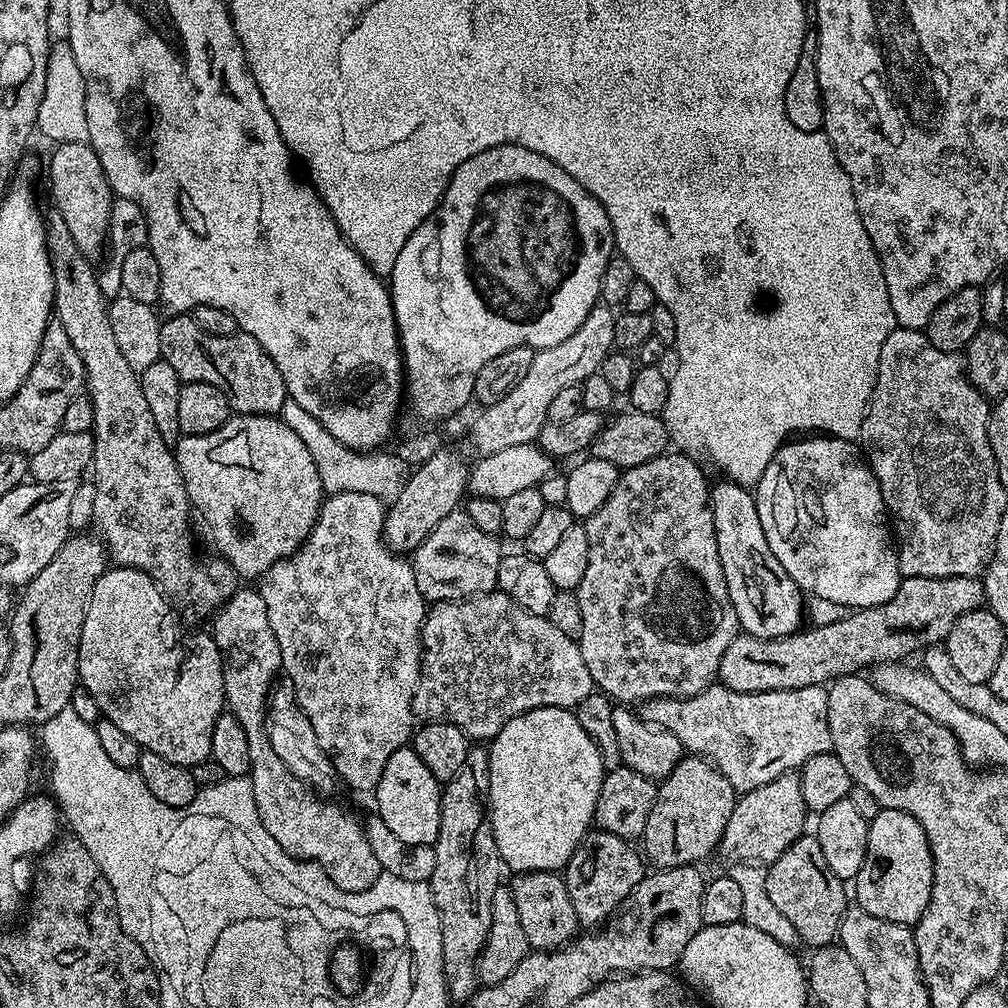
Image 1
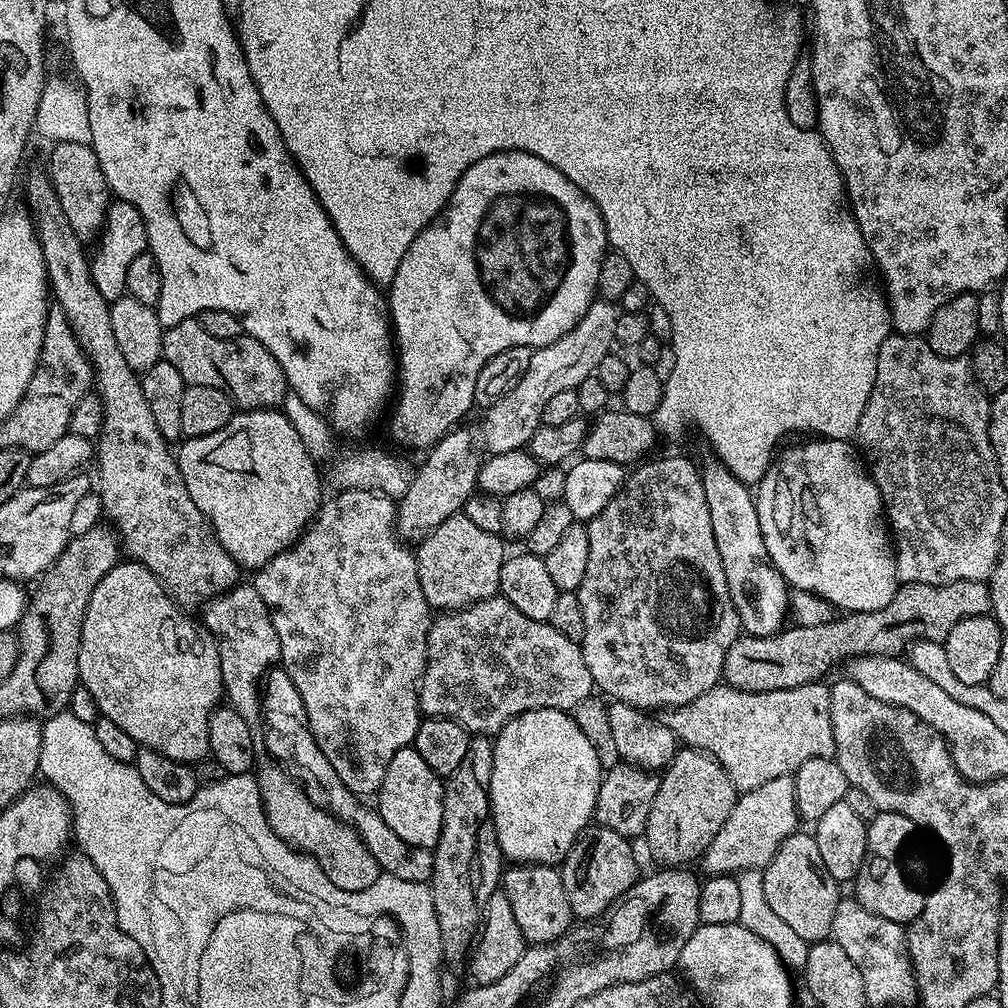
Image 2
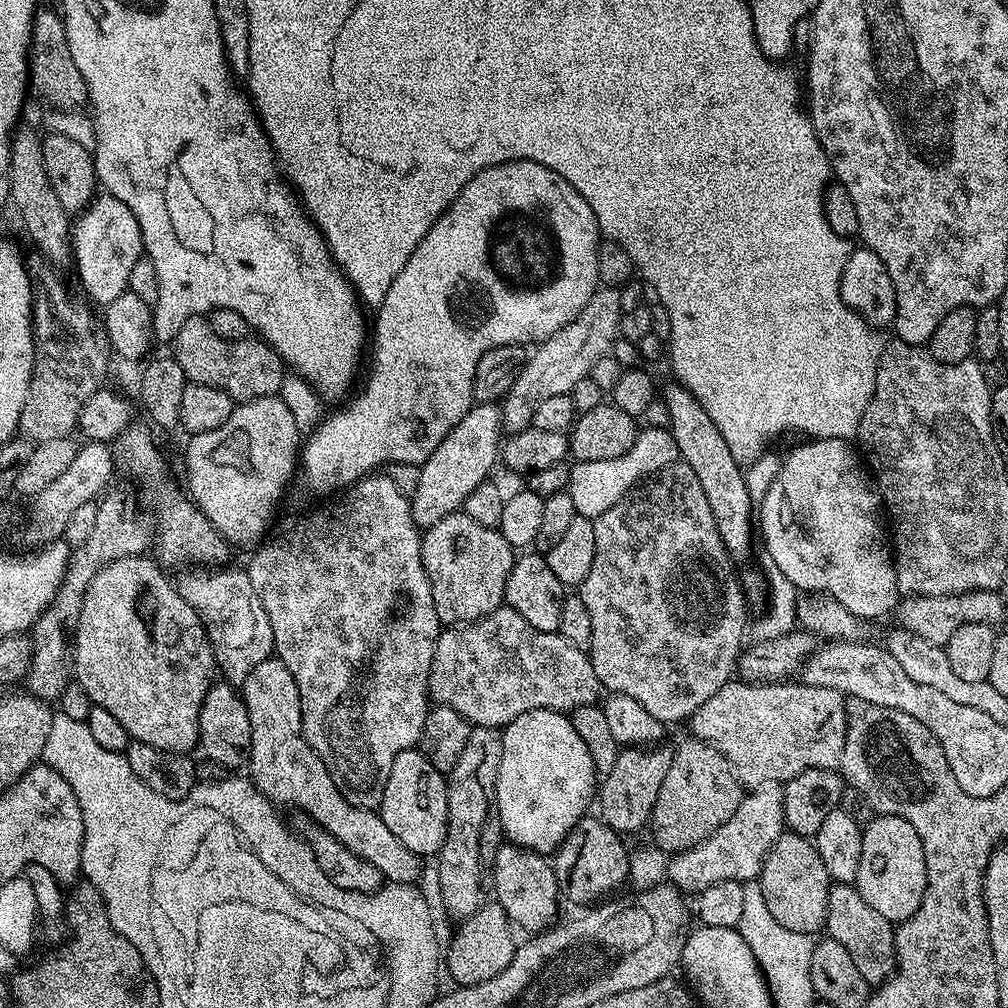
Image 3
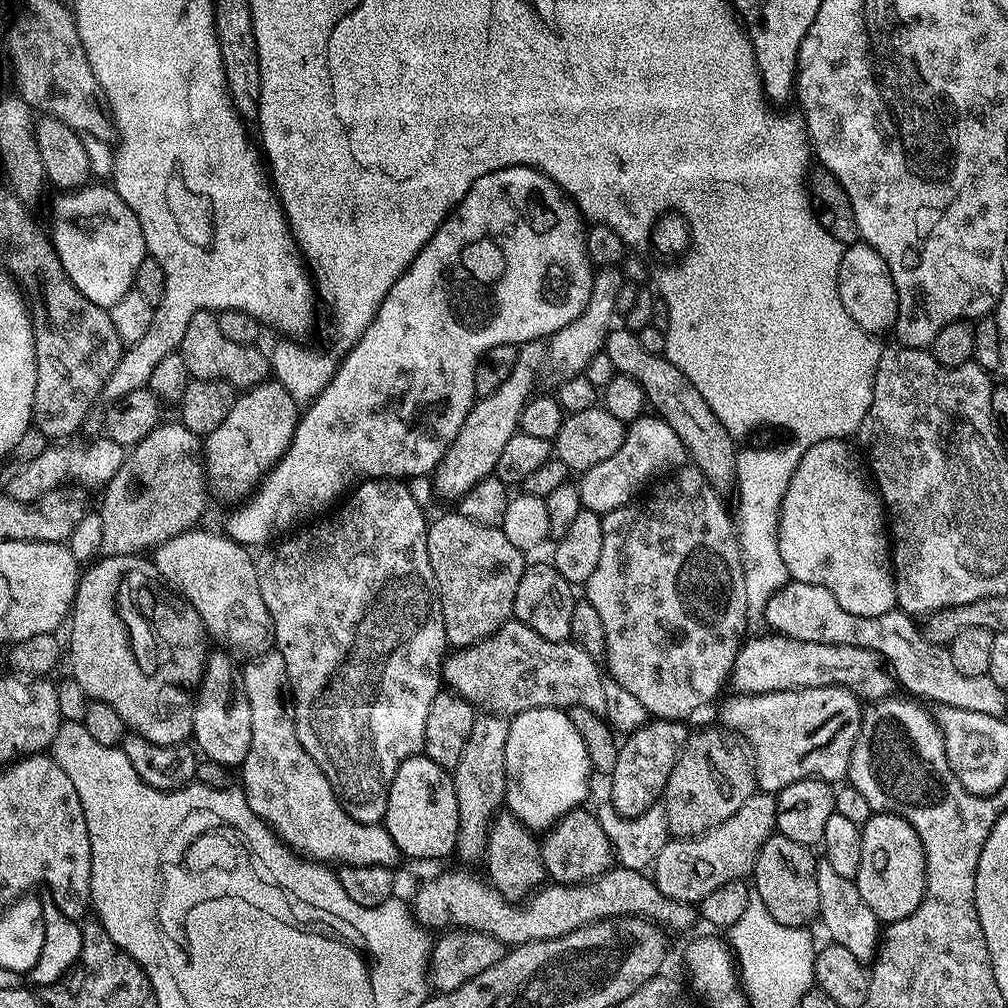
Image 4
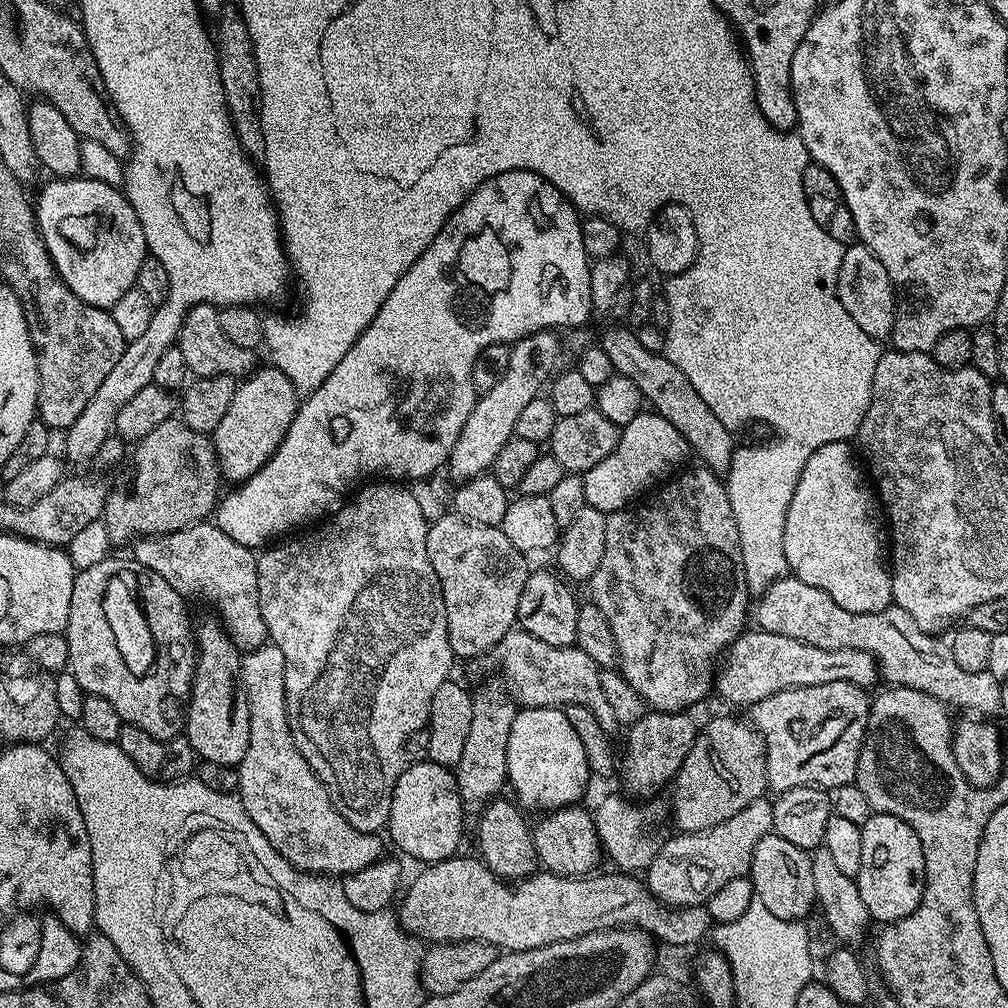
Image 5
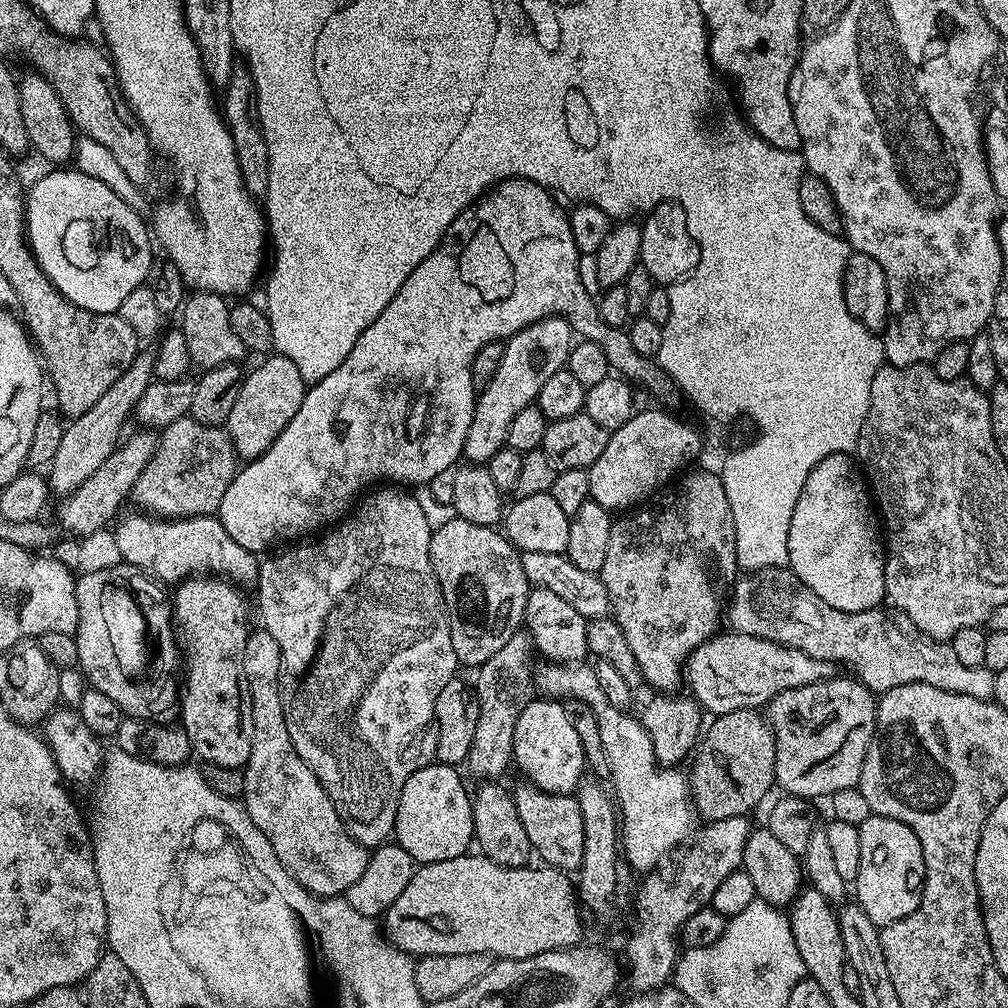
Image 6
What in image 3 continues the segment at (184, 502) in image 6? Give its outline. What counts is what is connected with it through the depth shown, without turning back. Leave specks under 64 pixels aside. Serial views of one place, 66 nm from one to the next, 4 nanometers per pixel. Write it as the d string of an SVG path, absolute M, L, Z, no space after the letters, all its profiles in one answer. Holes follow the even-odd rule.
M105 491L98 503L98 519L94 522L94 534L90 538L86 538L86 542L82 542L82 546L71 549L68 558L68 569L58 594L30 629L34 647L32 650L32 665L26 677L26 688L31 695L45 702L56 702L59 701L60 695L66 690L66 686L70 682L70 637L76 631L76 623L82 614L84 595L90 586L90 582L94 582L94 574L98 574L98 570L102 570L107 564L118 558L139 556L147 553L149 548L150 528L149 525L148 528L144 525L144 520L140 517L140 512L136 509L135 498L128 492Z

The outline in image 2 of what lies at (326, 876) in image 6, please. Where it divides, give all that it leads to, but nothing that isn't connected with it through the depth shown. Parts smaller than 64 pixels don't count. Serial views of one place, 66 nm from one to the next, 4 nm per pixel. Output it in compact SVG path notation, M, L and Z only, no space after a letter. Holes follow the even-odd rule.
M273 666L268 669L262 681L262 695L260 697L260 711L262 713L262 744L268 747L268 752L273 761L279 762L299 783L304 792L323 812L331 812L341 823L352 828L360 836L374 854L381 873L403 878L405 882L422 882L428 884L432 879L434 870L433 849L422 846L410 846L410 842L402 842L390 826L386 826L375 807L367 808L365 801L356 796L338 778L334 766L318 750L318 742L314 742L314 734L308 728L306 710L302 706L302 694L298 694L298 686L290 682L290 674L286 674L283 666Z

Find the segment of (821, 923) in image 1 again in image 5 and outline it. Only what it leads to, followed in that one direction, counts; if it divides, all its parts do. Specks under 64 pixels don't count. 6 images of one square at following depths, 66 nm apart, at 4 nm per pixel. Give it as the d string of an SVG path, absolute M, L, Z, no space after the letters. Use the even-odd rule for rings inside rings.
M769 834L754 846L750 879L756 899L766 905L766 910L783 920L803 921L817 907L814 894L814 866L811 855L805 849L786 842L786 838Z

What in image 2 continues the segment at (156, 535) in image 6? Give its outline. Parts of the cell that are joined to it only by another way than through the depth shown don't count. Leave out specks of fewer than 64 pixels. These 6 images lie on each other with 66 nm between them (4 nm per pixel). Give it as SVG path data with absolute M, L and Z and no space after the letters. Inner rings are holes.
M241 582L228 592L213 596L203 605L202 611L202 623L211 632L218 646L227 703L235 712L242 714L242 718L246 718L251 728L259 729L262 713L258 685L268 669L280 658L280 643L274 630L272 615L268 613L256 587L247 582Z

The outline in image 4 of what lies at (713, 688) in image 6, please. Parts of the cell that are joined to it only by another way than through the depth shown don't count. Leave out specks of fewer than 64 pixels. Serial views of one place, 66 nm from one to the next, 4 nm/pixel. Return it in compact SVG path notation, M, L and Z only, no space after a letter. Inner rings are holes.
M770 634L758 640L745 639L732 667L730 684L737 693L790 692L793 688L845 688L864 702L887 700L897 690L894 679L883 656L862 646L802 642L789 636Z

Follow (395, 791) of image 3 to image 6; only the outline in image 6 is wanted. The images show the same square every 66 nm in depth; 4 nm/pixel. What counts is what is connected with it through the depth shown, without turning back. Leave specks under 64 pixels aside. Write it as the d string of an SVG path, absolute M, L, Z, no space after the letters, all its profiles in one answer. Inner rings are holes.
M428 762L414 770L406 778L406 786L402 786L394 840L417 865L446 862L446 858L458 858L473 847L470 788L456 772L459 771L451 764Z

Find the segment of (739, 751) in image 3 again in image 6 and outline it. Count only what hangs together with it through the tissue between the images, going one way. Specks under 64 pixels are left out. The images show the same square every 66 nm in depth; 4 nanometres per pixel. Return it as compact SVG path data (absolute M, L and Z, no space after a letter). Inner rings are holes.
M837 675L835 678L819 680L816 684L810 686L798 686L794 690L786 690L782 694L778 694L772 699L771 704L766 708L766 719L772 725L772 733L776 739L776 784L784 787L783 791L790 796L802 796L805 798L813 798L812 796L824 796L830 798L838 790L846 790L847 788L857 787L860 783L860 775L862 774L862 762L866 762L866 750L872 741L872 735L876 729L876 705L877 697L855 678L849 678Z

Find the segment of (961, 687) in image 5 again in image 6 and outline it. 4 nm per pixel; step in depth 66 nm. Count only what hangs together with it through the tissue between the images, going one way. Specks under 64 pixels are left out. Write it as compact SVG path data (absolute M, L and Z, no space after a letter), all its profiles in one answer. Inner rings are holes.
M762 568L755 574L744 574L737 579L731 593L730 599L726 604L726 624L733 632L741 632L742 634L750 634L751 636L761 636L770 642L778 642L782 646L790 646L794 650L802 650L802 654L810 654L810 658L818 658L826 660L833 666L845 664L848 668L853 668L855 679L865 684L873 694L883 694L888 692L894 686L902 686L903 684L913 684L914 682L922 682L926 686L938 686L938 690L950 690L954 694L966 694L970 698L982 698L983 700L991 700L994 697L994 682L996 681L996 673L990 669L974 666L966 666L956 657L951 643L942 640L931 640L922 630L918 630L918 626L914 626L914 622L910 622L910 618L905 612L897 612L891 606L881 606L871 608L870 610L862 610L861 612L843 612L842 610L834 610L834 606L826 606L826 602L822 602L822 598L818 598L818 594L814 594L814 590L810 590L810 586L806 586L796 575L792 573L791 568Z

